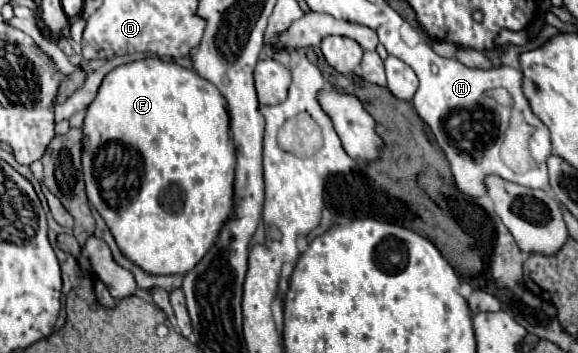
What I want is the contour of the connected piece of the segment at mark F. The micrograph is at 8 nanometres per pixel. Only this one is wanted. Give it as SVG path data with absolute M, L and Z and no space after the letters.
M144 58L130 64L122 64L114 68L102 82L96 98L86 110L84 118L84 152L82 152L82 174L86 182L86 192L90 204L100 212L104 222L108 224L120 252L134 264L138 264L144 272L150 274L186 274L218 240L218 232L222 224L230 220L230 212L234 212L234 140L230 136L230 120L226 112L226 100L218 92L214 84L200 78L196 72L178 66L176 62L162 62L160 58Z

